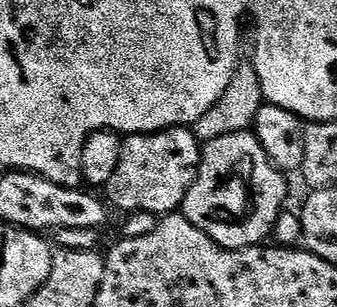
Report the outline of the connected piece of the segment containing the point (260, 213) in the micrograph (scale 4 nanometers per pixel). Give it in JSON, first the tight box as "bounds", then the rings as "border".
{"bounds":[185,132,286,250],"border":[[[252,132],[228,134],[204,143],[197,178],[185,193],[185,219],[224,250],[260,246],[273,230],[285,202],[286,175],[270,164]]]}

